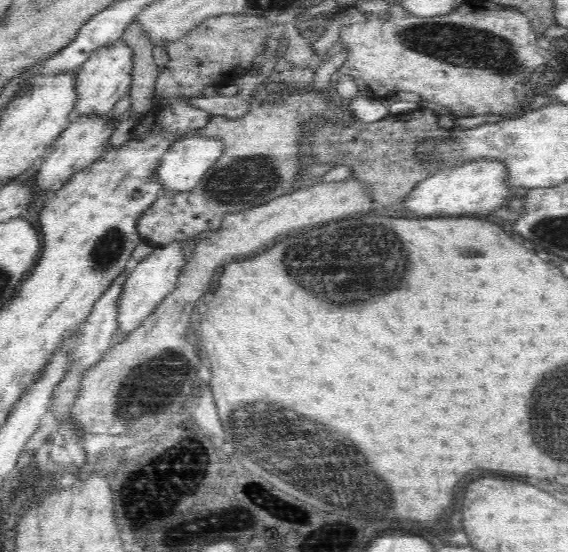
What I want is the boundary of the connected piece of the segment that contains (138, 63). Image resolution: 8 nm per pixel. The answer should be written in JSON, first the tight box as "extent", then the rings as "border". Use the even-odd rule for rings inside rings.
{"extent":[122,20,162,124],"border":[[[132,20],[129,28],[122,36],[122,42],[131,48],[133,54],[133,69],[131,87],[129,88],[131,116],[135,116],[135,124],[139,119],[155,109],[152,104],[152,93],[155,92],[155,82],[162,75],[162,68],[154,63],[152,57],[152,41],[146,37],[139,22]]]}

